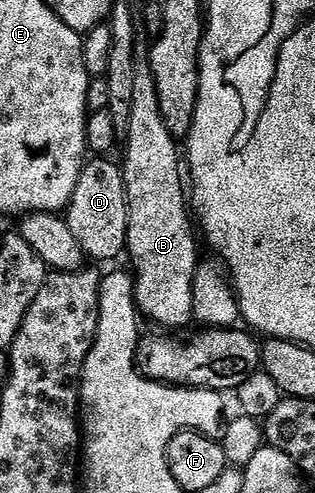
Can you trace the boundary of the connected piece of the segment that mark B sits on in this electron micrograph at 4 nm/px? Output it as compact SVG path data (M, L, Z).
M145 43L138 44L135 51L135 87L133 89L131 98L131 119L127 123L127 131L123 135L123 145L125 141L125 161L123 160L123 172L125 174L125 194L127 195L127 203L129 204L129 226L127 227L127 239L125 244L127 246L127 257L133 260L133 269L131 268L132 276L135 278L135 296L137 299L137 308L142 314L145 313L157 325L162 325L162 330L177 331L173 329L181 329L185 324L190 324L193 321L193 304L191 303L191 287L195 279L195 271L199 264L199 256L197 257L197 241L193 238L193 229L195 233L195 225L191 220L191 209L187 204L187 193L181 190L181 173L183 177L183 157L179 152L178 138L174 137L172 131L167 127L165 116L161 110L159 103L159 93L157 91L157 84L155 83L155 75L153 68L149 62L150 46Z

